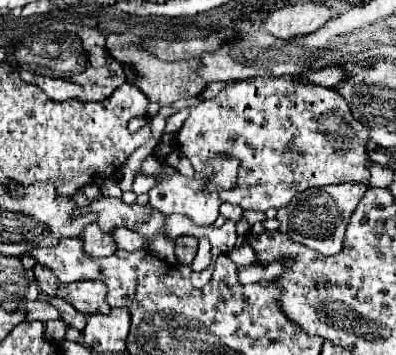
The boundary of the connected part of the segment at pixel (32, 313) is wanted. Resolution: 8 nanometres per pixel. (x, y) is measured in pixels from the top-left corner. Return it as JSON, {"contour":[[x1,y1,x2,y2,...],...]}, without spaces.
{"contour":[[38,299,28,301,24,305,24,309,26,309,26,319,24,321,42,321,42,323,46,323,50,319,60,319,58,311,52,305,48,305,46,301,38,301]]}

